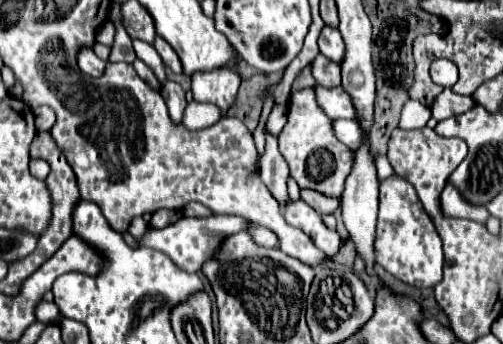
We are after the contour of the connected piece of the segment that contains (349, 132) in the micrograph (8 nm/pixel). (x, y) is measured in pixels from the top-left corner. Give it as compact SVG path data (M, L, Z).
M346 119L334 121L334 133L352 151L360 149L360 145L364 145L364 141L366 141L366 133L364 133L364 129L360 129L358 121L346 121Z

